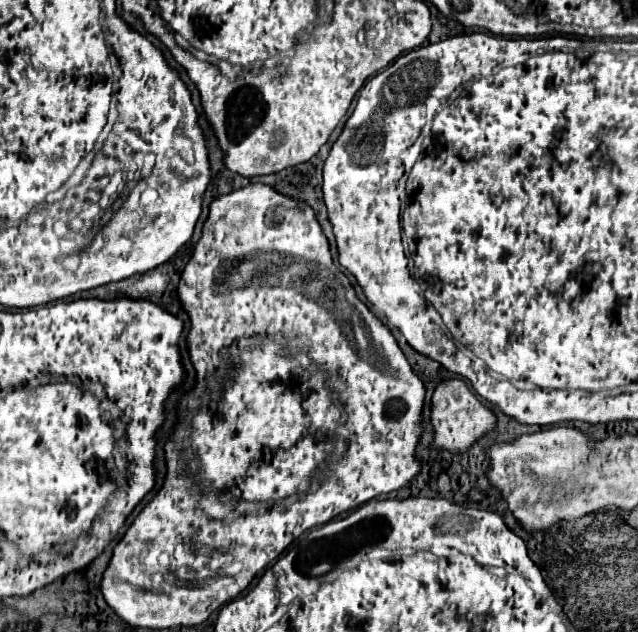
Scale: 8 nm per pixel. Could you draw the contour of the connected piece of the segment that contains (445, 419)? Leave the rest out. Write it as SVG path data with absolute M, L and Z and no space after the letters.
M442 380L432 394L430 422L434 428L432 448L448 450L452 454L464 454L476 440L480 440L488 430L496 426L496 414L492 414L492 410L488 410L484 404L480 404L462 380Z

